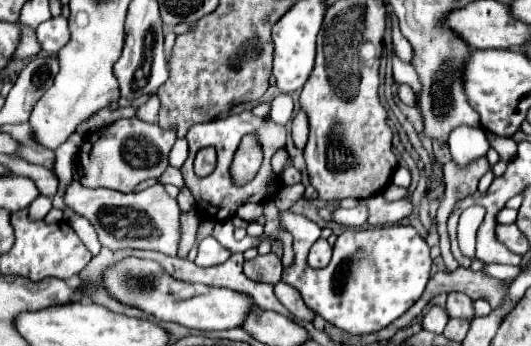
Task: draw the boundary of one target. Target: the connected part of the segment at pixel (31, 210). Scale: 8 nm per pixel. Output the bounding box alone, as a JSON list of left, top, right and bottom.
[27,196,51,220]

